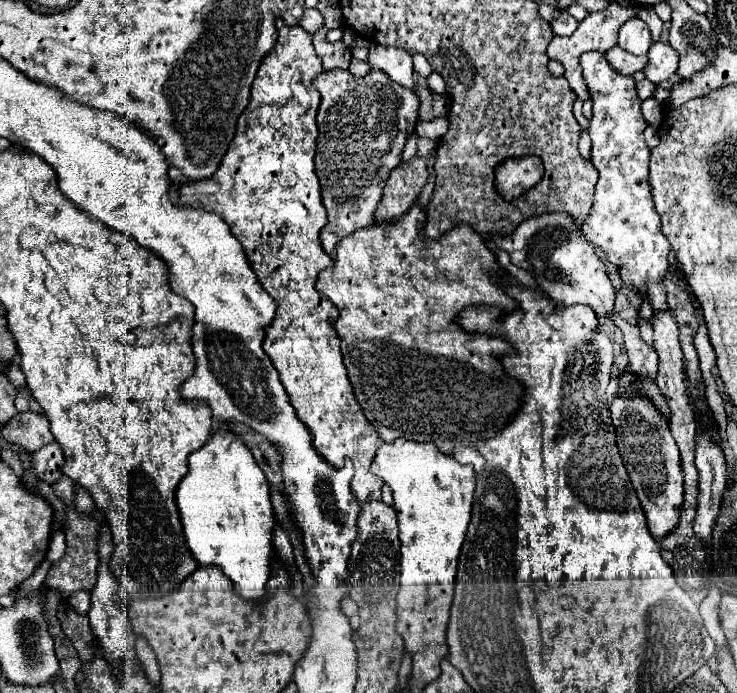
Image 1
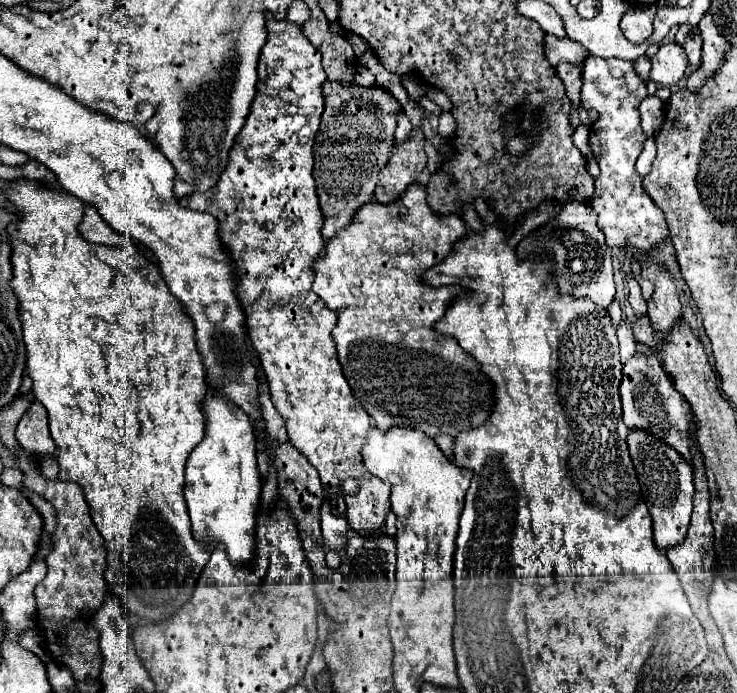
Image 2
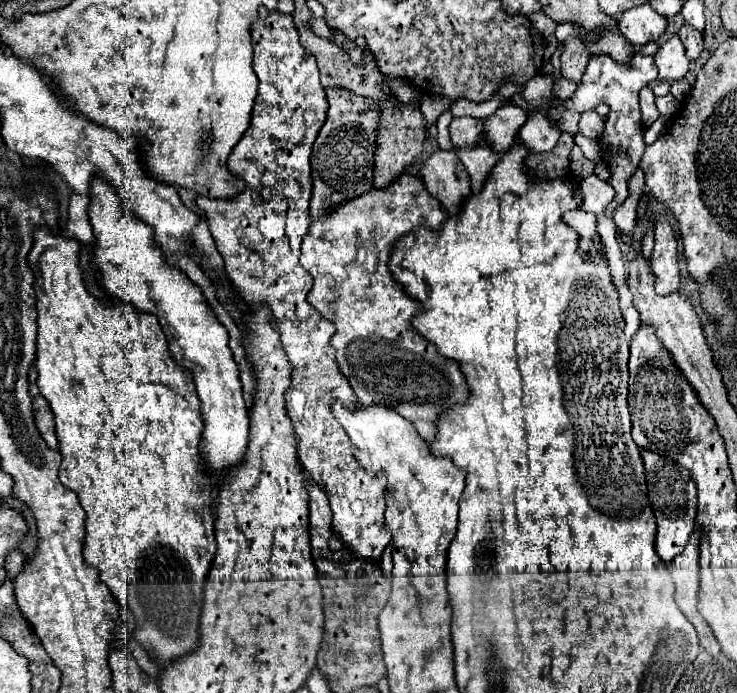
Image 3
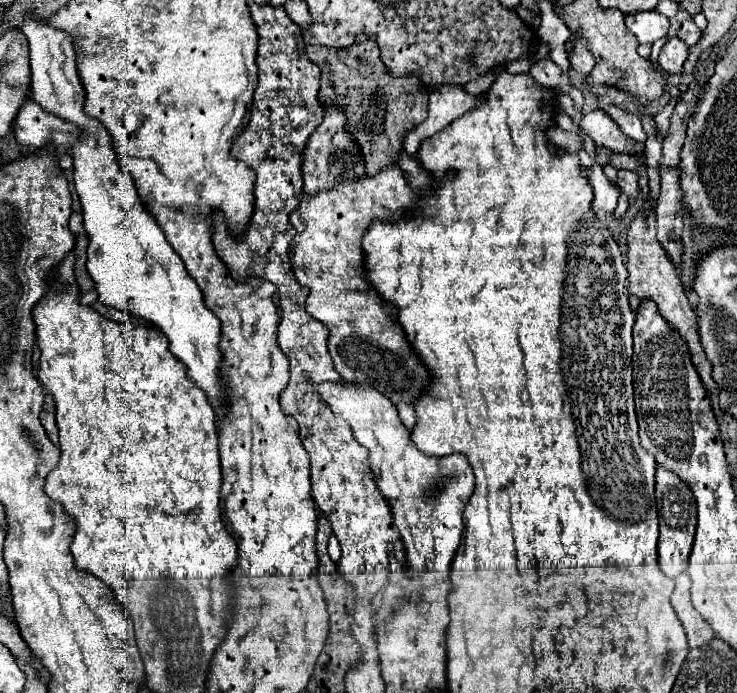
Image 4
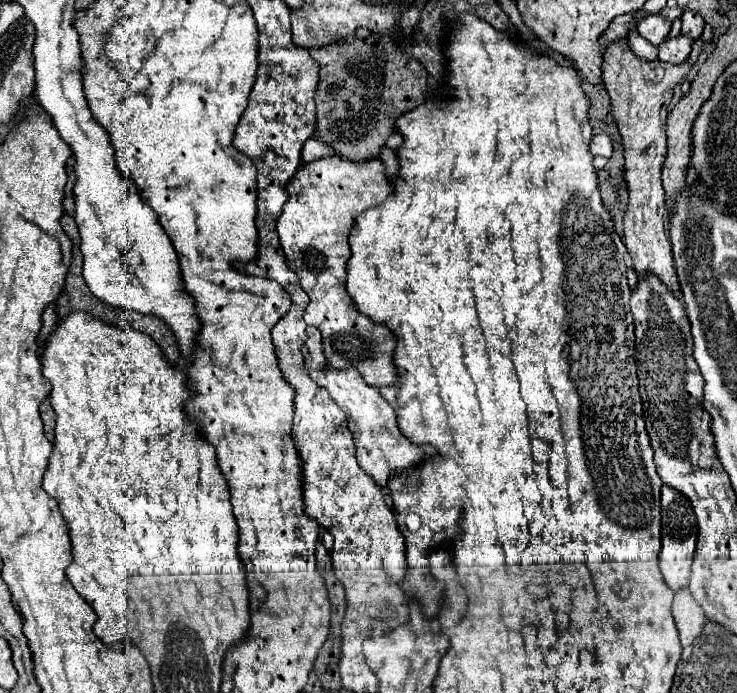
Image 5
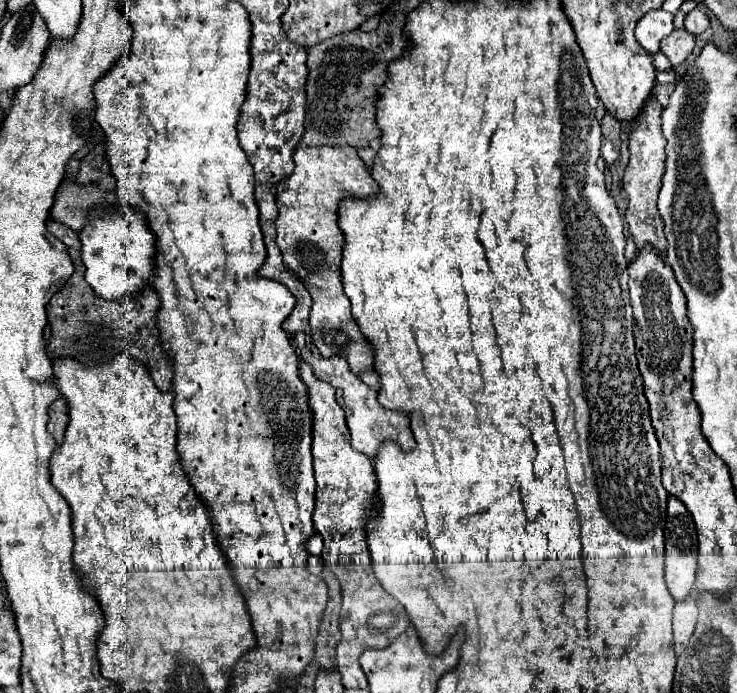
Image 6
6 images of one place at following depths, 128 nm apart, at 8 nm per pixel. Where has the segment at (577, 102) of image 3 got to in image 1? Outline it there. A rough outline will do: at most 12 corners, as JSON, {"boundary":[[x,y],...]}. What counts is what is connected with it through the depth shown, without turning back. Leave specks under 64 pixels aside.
{"boundary":[[580,64],[600,172],[584,236],[666,310],[670,244],[634,76]]}

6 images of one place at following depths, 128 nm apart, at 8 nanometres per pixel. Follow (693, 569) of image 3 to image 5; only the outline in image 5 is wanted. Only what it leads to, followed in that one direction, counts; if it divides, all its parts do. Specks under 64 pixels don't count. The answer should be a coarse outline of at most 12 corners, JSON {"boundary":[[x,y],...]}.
{"boundary":[[688,588],[674,594],[672,616],[686,648],[702,632],[706,616]]}

